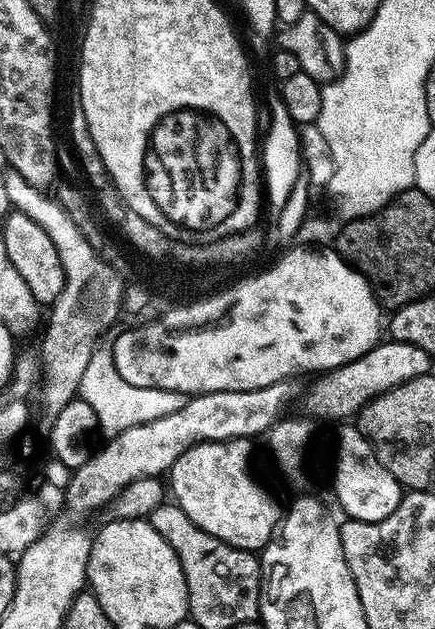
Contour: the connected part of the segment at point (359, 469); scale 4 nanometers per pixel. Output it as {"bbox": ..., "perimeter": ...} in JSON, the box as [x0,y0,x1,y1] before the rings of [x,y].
{"bbox":[332,423,402,523],"perimeter":[[[352,423],[339,426],[340,438],[336,441],[336,466],[332,469],[332,489],[336,492],[336,501],[348,512],[354,521],[374,523],[386,519],[398,507],[402,496],[402,487],[374,455],[372,444],[359,427]]]}

